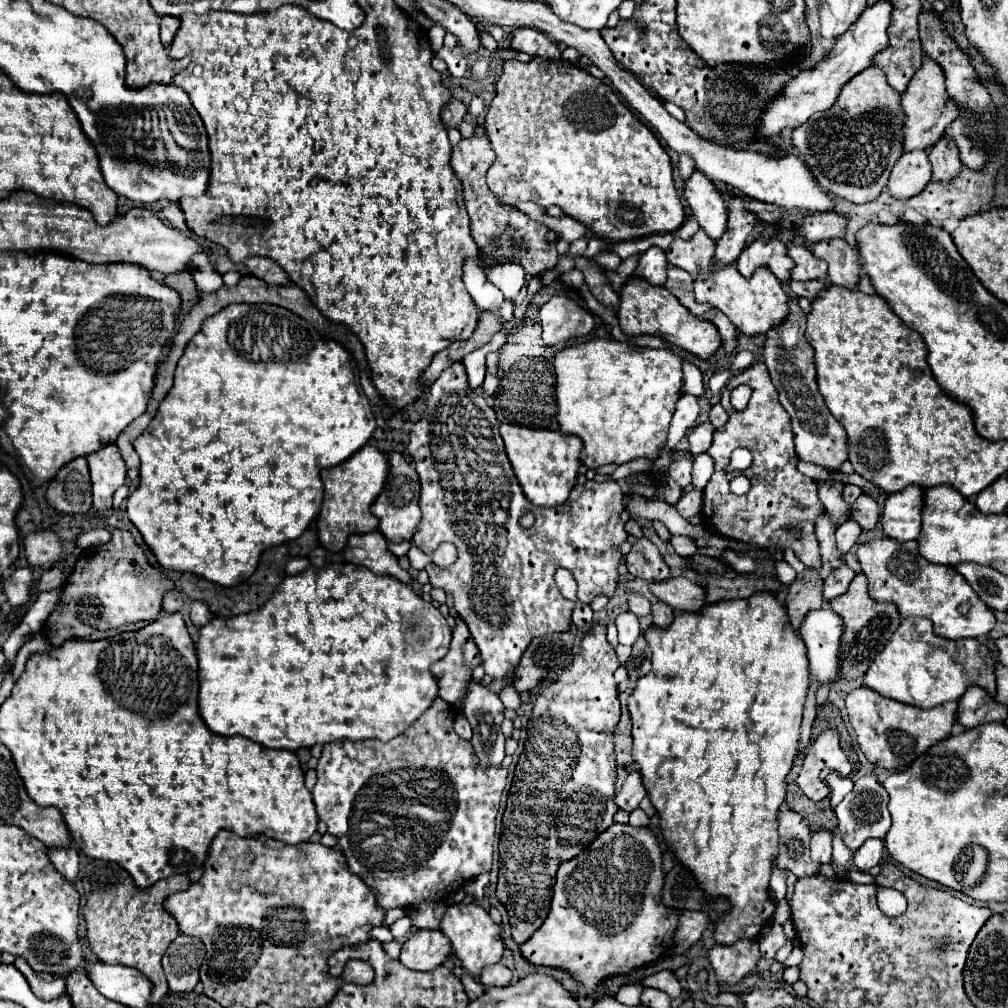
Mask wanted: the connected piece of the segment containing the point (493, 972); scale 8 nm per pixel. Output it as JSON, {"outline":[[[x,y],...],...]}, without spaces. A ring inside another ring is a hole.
{"outline":[[[495,963],[489,965],[483,973],[481,973],[481,985],[483,987],[505,987],[511,983],[513,979],[513,971],[509,967],[505,967],[503,963]]]}

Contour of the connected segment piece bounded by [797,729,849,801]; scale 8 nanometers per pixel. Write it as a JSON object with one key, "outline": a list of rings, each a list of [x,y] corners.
{"outline":[[[827,729],[809,745],[803,767],[797,775],[797,785],[809,799],[821,801],[831,791],[827,781],[821,779],[823,771],[825,773],[835,771],[841,777],[847,777],[847,773],[849,773],[847,765],[849,765],[847,755],[843,753],[843,749],[839,745],[839,731]]]}

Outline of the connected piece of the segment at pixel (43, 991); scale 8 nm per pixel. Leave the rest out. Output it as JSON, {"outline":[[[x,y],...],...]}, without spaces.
{"outline":[[[17,957],[13,961],[15,965],[19,965],[19,971],[25,975],[25,979],[29,981],[33,993],[37,997],[41,997],[43,1001],[53,1001],[53,999],[59,999],[61,995],[65,995],[65,981],[63,979],[55,979],[51,983],[39,979],[39,975],[33,971],[29,964],[22,957]]]}

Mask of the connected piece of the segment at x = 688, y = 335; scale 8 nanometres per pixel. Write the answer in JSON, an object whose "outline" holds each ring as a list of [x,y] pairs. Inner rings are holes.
{"outline":[[[629,277],[629,281],[623,285],[617,319],[619,319],[623,333],[629,337],[643,335],[643,333],[659,335],[659,337],[667,339],[669,343],[675,343],[683,351],[693,353],[701,359],[711,357],[717,351],[717,347],[721,345],[719,331],[711,321],[705,321],[705,319],[699,319],[697,315],[693,315],[687,307],[683,307],[679,303],[679,299],[667,287],[661,287],[661,285],[655,287],[641,277]]]}

